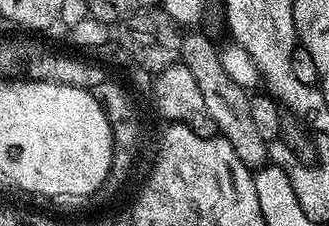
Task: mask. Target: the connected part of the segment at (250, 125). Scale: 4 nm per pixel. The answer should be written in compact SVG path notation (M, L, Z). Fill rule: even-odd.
M190 32L182 39L182 57L181 65L196 76L196 84L200 84L200 93L204 96L204 105L208 107L208 116L211 123L218 126L217 133L232 144L232 152L240 156L240 164L244 164L251 172L258 172L258 169L265 164L266 158L271 157L271 147L268 145L268 139L260 136L256 129L256 124L252 121L252 108L250 107L250 94L240 84L232 84L232 79L228 77L228 72L224 72L224 64L220 64L218 55L219 47L213 46L202 34Z

